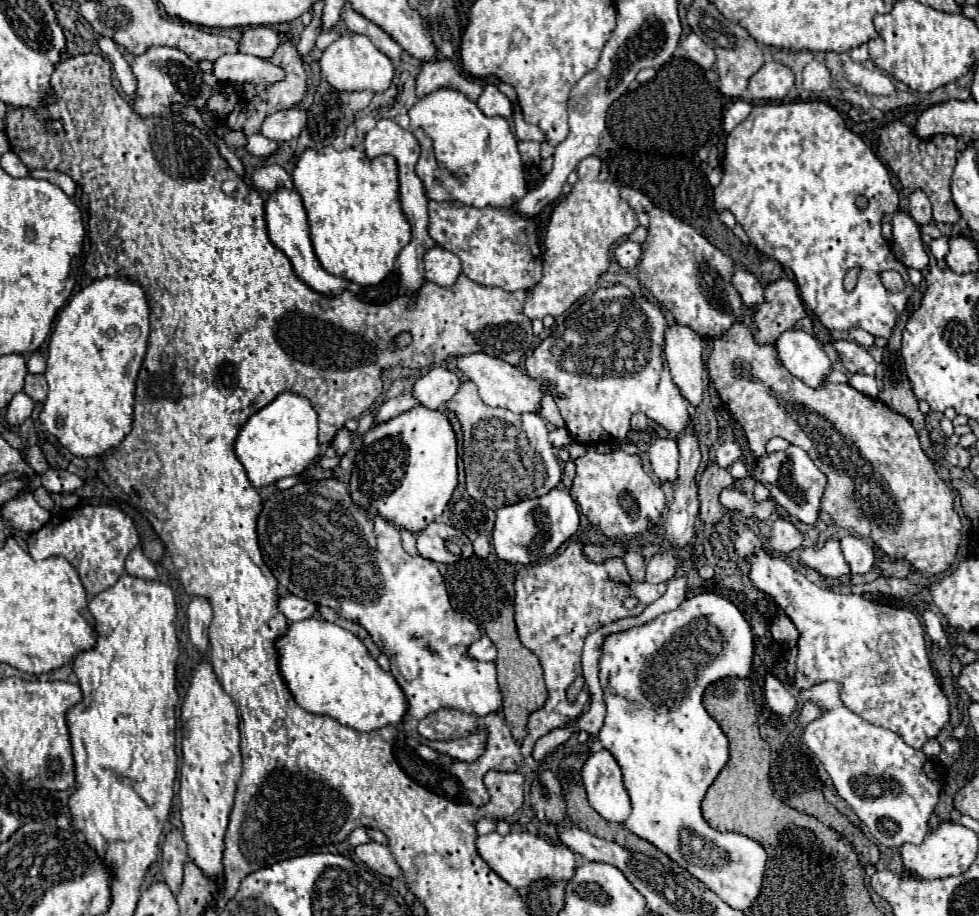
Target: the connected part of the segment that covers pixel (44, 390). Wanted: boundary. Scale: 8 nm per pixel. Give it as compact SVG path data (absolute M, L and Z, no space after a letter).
M26 375L24 383L24 393L34 401L34 403L44 403L48 395L48 383L44 375Z

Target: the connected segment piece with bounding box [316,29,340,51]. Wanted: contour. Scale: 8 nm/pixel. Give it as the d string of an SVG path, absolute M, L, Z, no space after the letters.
M332 29L332 31L322 31L322 33L316 37L316 47L318 47L320 51L324 51L324 49L326 49L330 43L334 43L338 37L340 37L340 35L338 35L334 29Z

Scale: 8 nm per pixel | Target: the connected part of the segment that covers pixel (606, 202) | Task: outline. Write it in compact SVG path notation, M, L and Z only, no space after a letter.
M590 155L578 163L580 181L572 191L556 203L546 241L544 241L544 277L528 293L524 313L530 319L544 319L546 315L560 317L572 303L594 289L598 277L610 267L612 243L628 237L636 229L636 213L618 195L618 185L598 181L600 157Z

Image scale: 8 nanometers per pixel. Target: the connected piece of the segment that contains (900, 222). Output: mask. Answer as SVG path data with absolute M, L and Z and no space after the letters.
M894 211L892 215L892 253L906 267L926 269L928 255L920 239L920 227L904 211Z

